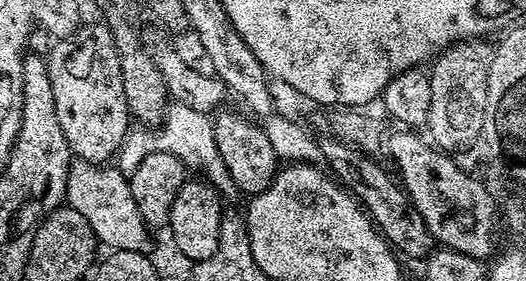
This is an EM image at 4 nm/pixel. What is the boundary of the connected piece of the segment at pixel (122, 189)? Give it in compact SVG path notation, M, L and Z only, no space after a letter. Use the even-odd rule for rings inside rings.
M75 159L68 170L65 203L84 214L88 226L92 226L99 245L115 252L132 250L149 253L151 229L144 222L140 210L136 206L136 198L132 198L132 190L127 173L121 172L117 166L88 164L84 160Z

